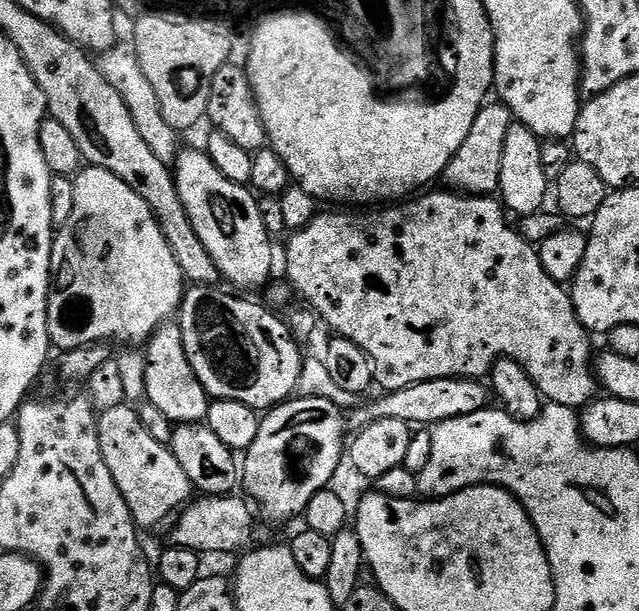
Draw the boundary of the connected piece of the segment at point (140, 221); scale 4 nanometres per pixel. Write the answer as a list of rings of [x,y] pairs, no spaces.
[[[85,167],[74,180],[74,210],[70,210],[70,218],[65,224],[59,225],[52,241],[52,283],[48,290],[48,338],[51,347],[56,350],[67,350],[86,346],[87,344],[103,344],[115,342],[120,346],[140,346],[152,339],[152,335],[163,324],[169,323],[179,313],[180,304],[184,301],[186,281],[182,270],[178,270],[178,262],[174,262],[174,254],[170,250],[170,242],[162,234],[150,206],[122,182],[110,170]]]

